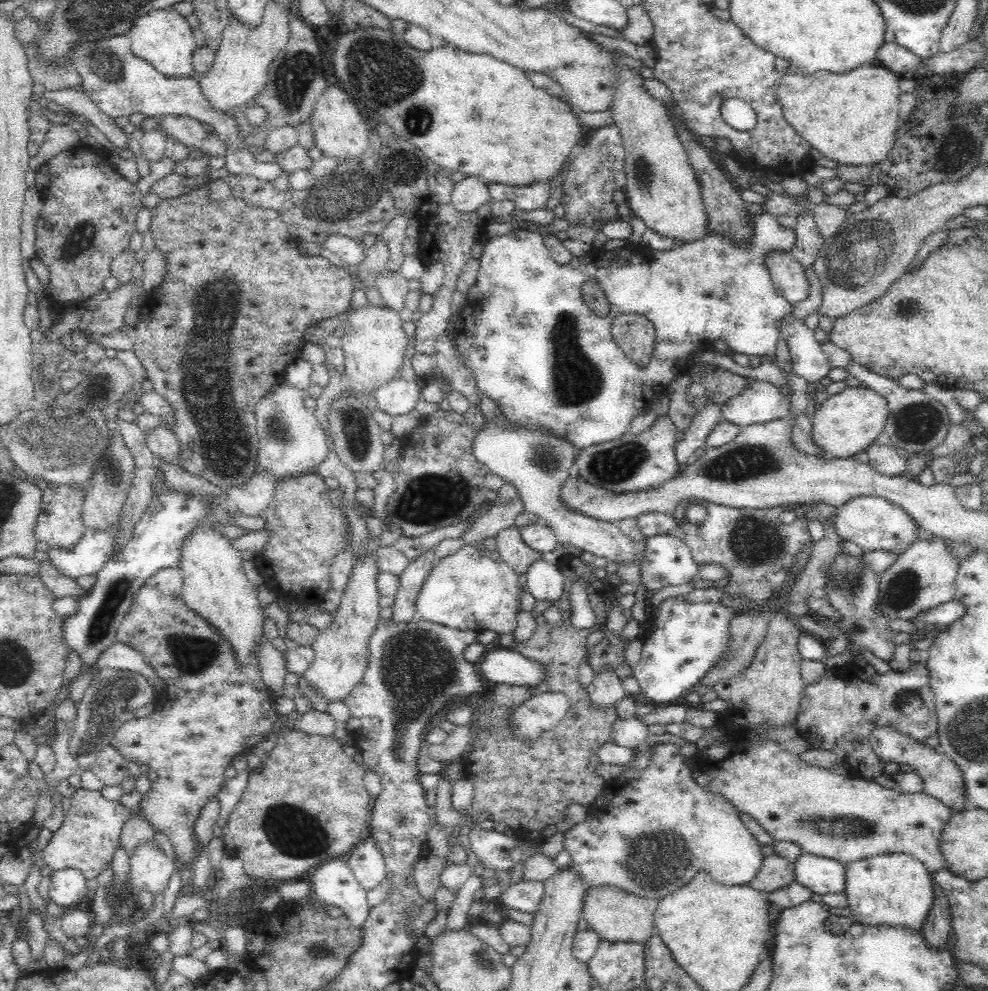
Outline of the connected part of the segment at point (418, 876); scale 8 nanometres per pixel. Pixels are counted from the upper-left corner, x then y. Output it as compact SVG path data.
M432 854L421 858L412 868L412 879L416 884L418 895L430 904L435 904L435 893L440 888L439 877L445 863Z

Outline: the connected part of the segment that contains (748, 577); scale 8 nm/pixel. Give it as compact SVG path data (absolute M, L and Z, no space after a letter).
M703 499L692 501L682 502L682 506L676 510L675 518L684 518L690 506L704 506L708 516L700 526L682 519L682 522L678 521L677 527L683 526L686 536L682 539L691 548L696 563L722 565L728 571L728 586L723 590L729 594L745 594L749 598L747 606L752 606L772 598L776 592L780 592L780 588L784 588L784 584L794 586L794 583L790 583L794 554L802 548L802 544L811 540L802 509L795 507L796 520L793 524L785 525L778 519L778 515L792 505L738 509Z

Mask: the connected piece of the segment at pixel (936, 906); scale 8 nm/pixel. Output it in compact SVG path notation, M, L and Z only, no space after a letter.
M930 873L930 881L932 881L932 889L934 889L934 903L922 926L922 935L930 947L947 949L947 941L952 930L952 907L938 883L931 878L932 875L933 873Z

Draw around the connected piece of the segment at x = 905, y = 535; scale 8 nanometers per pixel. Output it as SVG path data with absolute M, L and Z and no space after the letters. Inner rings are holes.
M858 496L853 500L848 500L848 503L837 509L834 523L839 536L858 544L864 553L891 550L899 554L915 540L913 518L900 506L881 497Z

